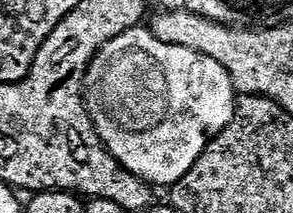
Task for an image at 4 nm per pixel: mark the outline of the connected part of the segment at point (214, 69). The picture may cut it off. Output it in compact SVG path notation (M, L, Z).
M143 25L130 27L128 31L121 33L117 38L110 39L99 50L99 54L95 56L94 61L91 62L91 69L87 73L85 87L89 92L91 119L95 122L95 128L108 153L127 171L132 171L138 179L143 179L152 185L160 183L163 189L167 189L170 188L172 183L181 181L181 177L185 177L185 173L189 173L189 169L193 169L193 165L207 152L207 146L213 142L215 136L222 133L231 124L231 119L235 115L237 86L226 64L192 47L182 47L181 45L161 41L154 30L146 31L145 28L146 26Z

